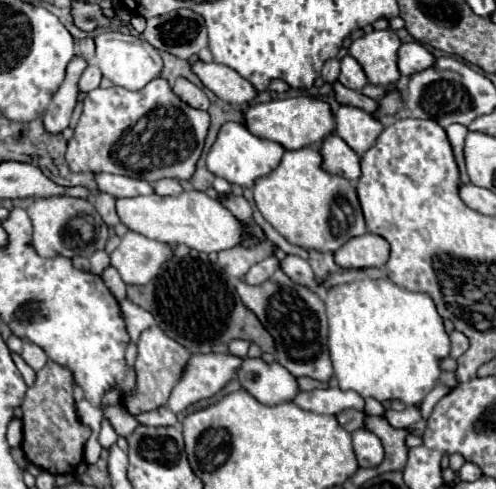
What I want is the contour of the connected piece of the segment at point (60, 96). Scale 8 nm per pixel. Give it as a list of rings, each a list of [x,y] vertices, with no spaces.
[[[75,57],[69,67],[67,67],[67,77],[63,81],[63,85],[59,87],[59,91],[53,95],[45,115],[43,115],[43,125],[47,127],[47,131],[51,131],[51,135],[59,135],[63,133],[63,129],[69,127],[73,109],[77,105],[77,81],[83,73],[83,69],[87,67],[87,61],[83,57]]]

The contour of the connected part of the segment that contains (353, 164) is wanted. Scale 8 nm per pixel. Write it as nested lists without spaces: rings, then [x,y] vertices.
[[[331,135],[321,147],[323,169],[333,175],[343,175],[349,181],[357,181],[361,175],[361,157],[339,137]]]

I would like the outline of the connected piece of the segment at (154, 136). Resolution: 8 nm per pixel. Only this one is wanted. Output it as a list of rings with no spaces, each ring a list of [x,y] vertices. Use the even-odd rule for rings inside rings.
[[[163,77],[153,79],[143,89],[145,91],[99,87],[85,95],[81,119],[65,153],[73,173],[117,173],[149,183],[163,177],[189,179],[193,175],[209,129],[209,113],[183,103]],[[147,115],[153,115],[153,119],[143,121]]]

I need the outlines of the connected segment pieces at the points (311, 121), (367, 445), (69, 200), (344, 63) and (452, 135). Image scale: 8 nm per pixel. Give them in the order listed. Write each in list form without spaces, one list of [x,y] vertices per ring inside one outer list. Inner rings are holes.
[[[295,97],[295,99],[275,99],[275,101],[251,105],[247,111],[243,111],[243,125],[253,135],[275,141],[287,151],[291,151],[323,141],[329,133],[335,131],[335,117],[325,101],[313,97]]]
[[[359,429],[351,433],[351,441],[353,441],[353,451],[359,461],[359,467],[377,467],[383,461],[385,451],[377,435]]]
[[[55,195],[47,199],[35,199],[27,207],[27,215],[33,221],[33,247],[41,257],[91,257],[95,251],[105,249],[109,239],[109,227],[103,223],[95,205],[87,199],[77,199],[79,211],[75,211],[75,197]]]
[[[345,55],[345,57],[341,59],[339,83],[343,83],[343,85],[349,87],[349,89],[355,89],[355,91],[361,91],[361,89],[367,85],[367,77],[365,77],[363,67],[361,67],[351,55]]]
[[[449,125],[447,129],[447,137],[449,137],[449,143],[453,147],[453,153],[455,153],[455,159],[457,159],[457,167],[459,167],[459,175],[461,175],[461,181],[463,183],[469,183],[467,179],[467,171],[465,171],[465,163],[463,163],[463,143],[465,143],[465,135],[469,133],[467,127],[463,125]]]

